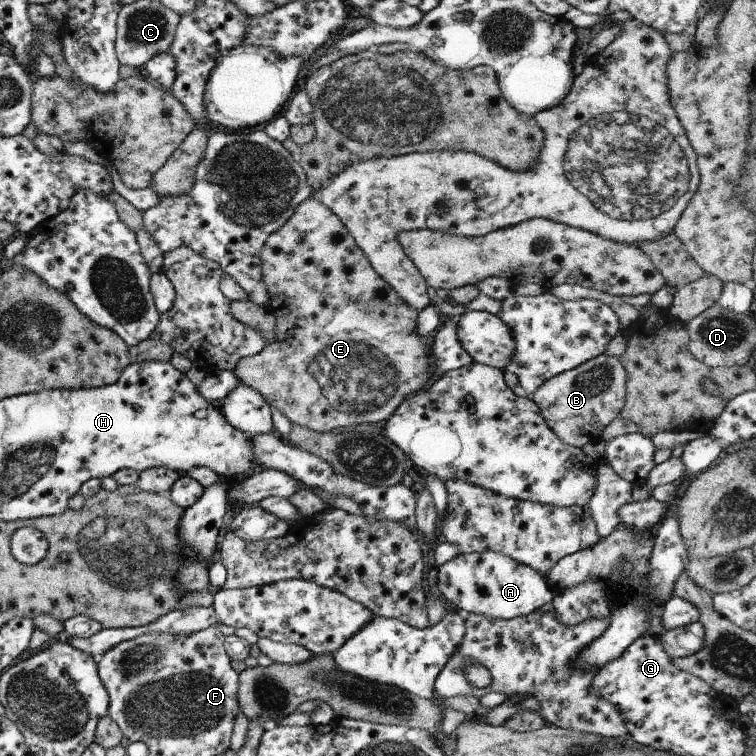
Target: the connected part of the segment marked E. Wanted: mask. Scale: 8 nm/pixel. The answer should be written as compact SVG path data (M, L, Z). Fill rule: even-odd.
M312 196L308 197L296 207L294 214L284 226L270 233L264 248L261 250L261 269L266 290L270 294L300 294L298 308L304 310L304 314L296 320L298 326L292 326L286 332L284 340L270 341L258 354L246 357L238 362L234 372L242 384L248 384L254 390L257 390L270 406L277 408L291 423L302 425L312 431L327 433L347 430L362 424L362 422L378 424L378 422L384 422L384 420L388 421L406 396L423 390L433 380L431 348L424 342L424 337L416 332L419 312L407 302L404 302L390 284L374 270L367 256L356 244L354 237L347 231L344 223L318 199Z

